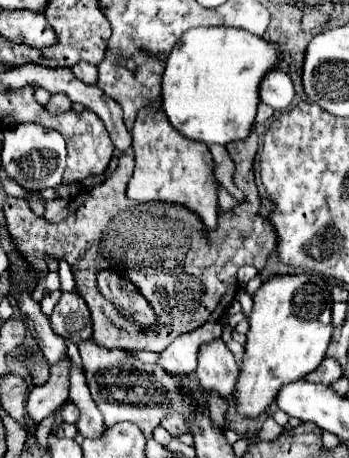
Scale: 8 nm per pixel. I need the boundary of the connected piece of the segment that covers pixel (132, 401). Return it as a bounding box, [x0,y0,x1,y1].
[78,341,188,439]

